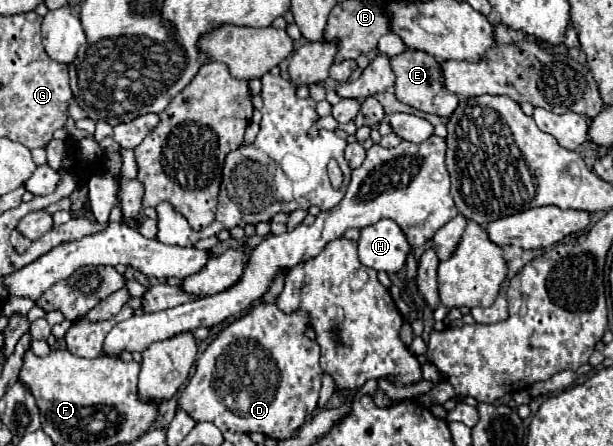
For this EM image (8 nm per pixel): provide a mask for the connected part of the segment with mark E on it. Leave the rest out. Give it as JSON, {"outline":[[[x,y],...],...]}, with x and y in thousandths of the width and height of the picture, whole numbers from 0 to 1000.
{"outline":[[[666,110],[656,123],[639,128],[636,141],[639,141],[639,155],[646,164],[646,186],[643,186],[646,204],[643,209],[656,231],[662,231],[662,235],[669,235],[669,240],[675,240],[688,253],[705,253],[705,258],[715,258],[715,262],[734,262],[741,253],[750,222],[724,200],[718,137],[711,137],[698,119]]]}

